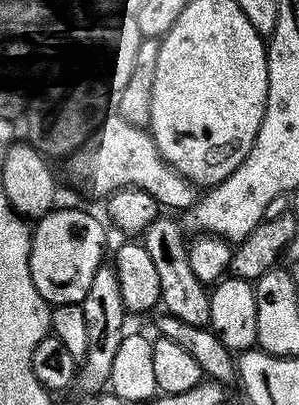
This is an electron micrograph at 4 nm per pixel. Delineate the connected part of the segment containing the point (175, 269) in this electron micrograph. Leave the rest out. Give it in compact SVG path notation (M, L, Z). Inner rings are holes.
M158 216L141 235L143 247L153 256L153 264L157 264L157 277L161 280L161 296L159 301L166 313L177 320L185 320L185 324L210 327L211 295L208 287L197 276L193 276L193 268L189 268L188 241L178 224L171 218Z

